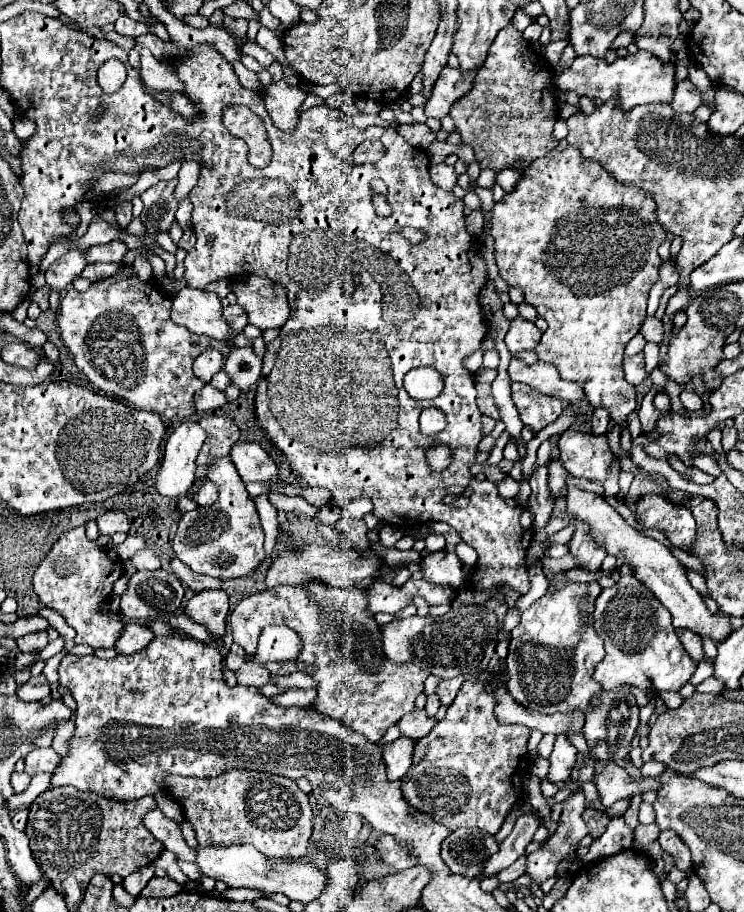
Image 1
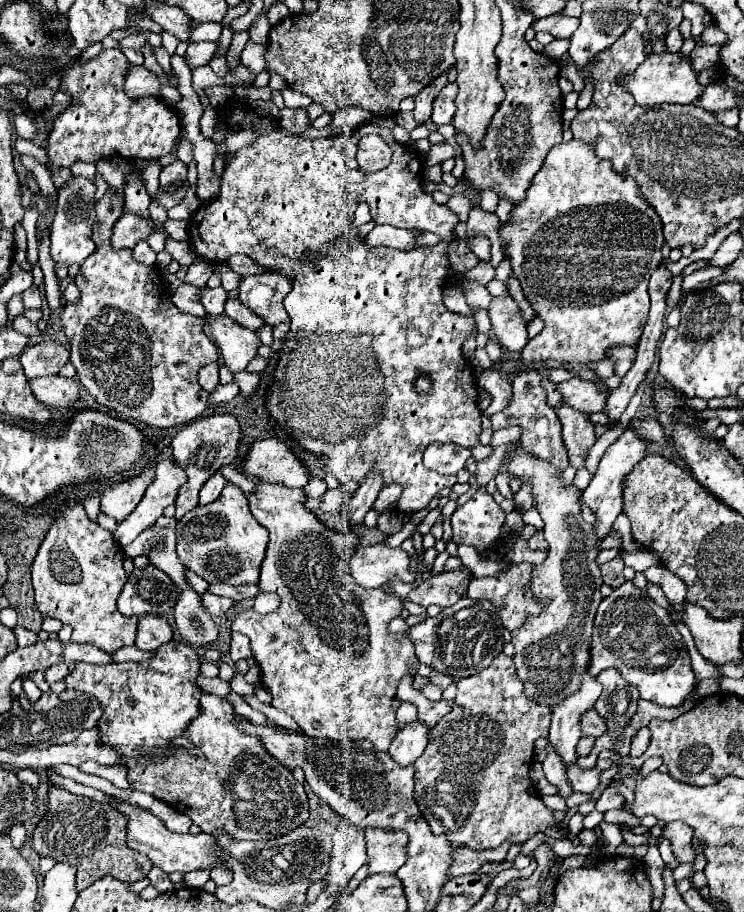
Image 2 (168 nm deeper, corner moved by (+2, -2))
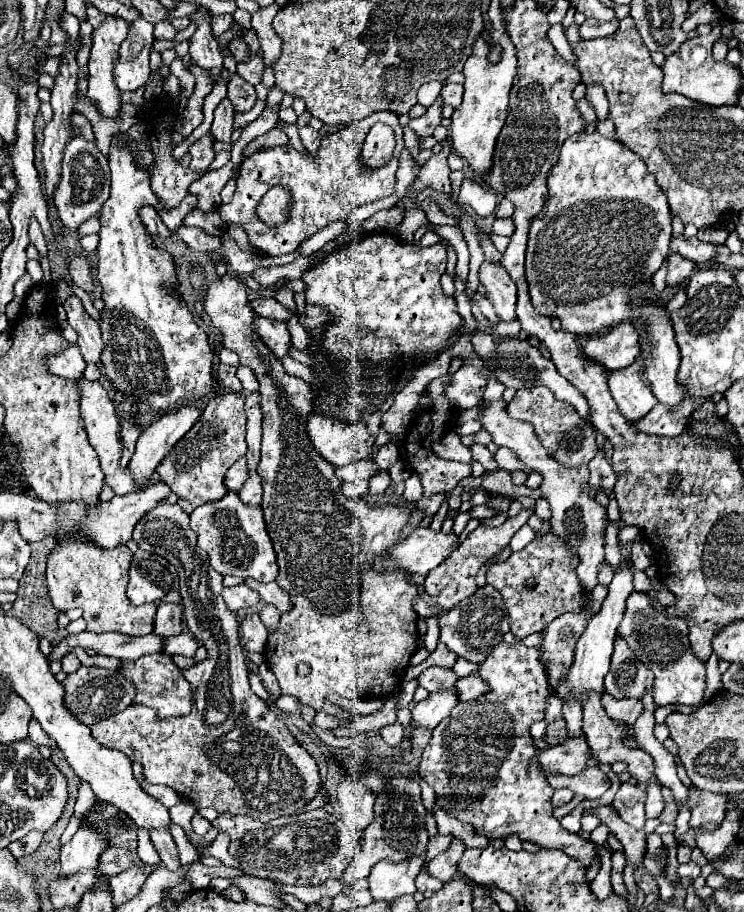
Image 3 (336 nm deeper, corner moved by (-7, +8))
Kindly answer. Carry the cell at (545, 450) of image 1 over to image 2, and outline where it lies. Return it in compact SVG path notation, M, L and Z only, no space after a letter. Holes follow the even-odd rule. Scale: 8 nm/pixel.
M524 483L518 493L514 495L514 503L520 511L528 511L532 507L532 489L530 489L530 483Z

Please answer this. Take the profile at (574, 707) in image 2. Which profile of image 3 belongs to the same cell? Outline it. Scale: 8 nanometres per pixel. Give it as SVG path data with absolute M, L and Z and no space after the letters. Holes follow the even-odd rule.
M625 543L625 545L619 545L619 547L621 547L621 553L623 553L623 561L619 563L617 571L615 571L615 577L613 577L613 581L609 585L609 595L603 601L601 611L587 623L583 635L577 639L575 657L573 657L573 665L571 665L569 675L567 675L567 681L563 681L557 687L557 693L559 693L561 699L573 697L573 699L581 701L583 693L591 691L591 689L603 693L603 677L609 671L609 659L611 659L611 653L613 653L613 641L615 641L615 635L617 635L617 627L623 621L625 601L635 591L633 589L633 571L631 571L631 543Z

